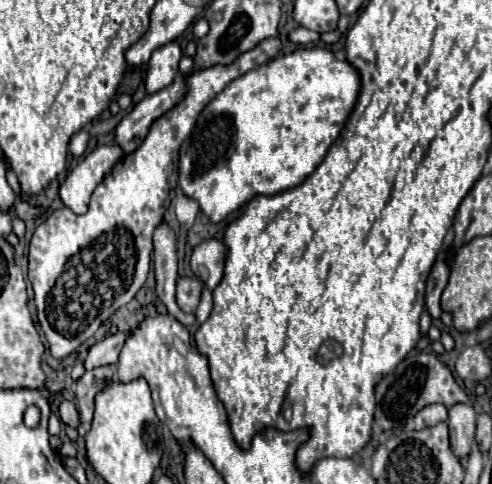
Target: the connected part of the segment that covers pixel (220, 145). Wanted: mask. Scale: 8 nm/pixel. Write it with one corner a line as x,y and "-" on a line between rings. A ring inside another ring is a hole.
326,48
296,50
238,76
202,110
186,138
180,150
180,190
200,204
202,214
210,222
218,224
258,194
274,196
302,184
318,168
318,162
322,162
326,150
338,138
356,104
358,90
358,72
348,62
336,60

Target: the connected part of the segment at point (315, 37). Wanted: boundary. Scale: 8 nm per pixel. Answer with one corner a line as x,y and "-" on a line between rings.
302,26
299,27
299,35
288,35
288,39
297,45
314,44
319,41
319,38
320,34

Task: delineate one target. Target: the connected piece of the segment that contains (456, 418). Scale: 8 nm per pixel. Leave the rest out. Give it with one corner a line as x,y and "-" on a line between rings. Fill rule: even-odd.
468,404
450,406
448,408
448,428
450,428
450,446
454,454
466,460
474,444
474,428
476,428
474,408

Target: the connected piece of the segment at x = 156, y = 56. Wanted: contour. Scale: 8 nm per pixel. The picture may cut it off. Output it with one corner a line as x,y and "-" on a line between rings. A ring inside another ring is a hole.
168,42
166,46
154,50
146,72
146,90
150,94
166,88
174,80
174,76
178,74
180,58
182,58
182,50
178,42

